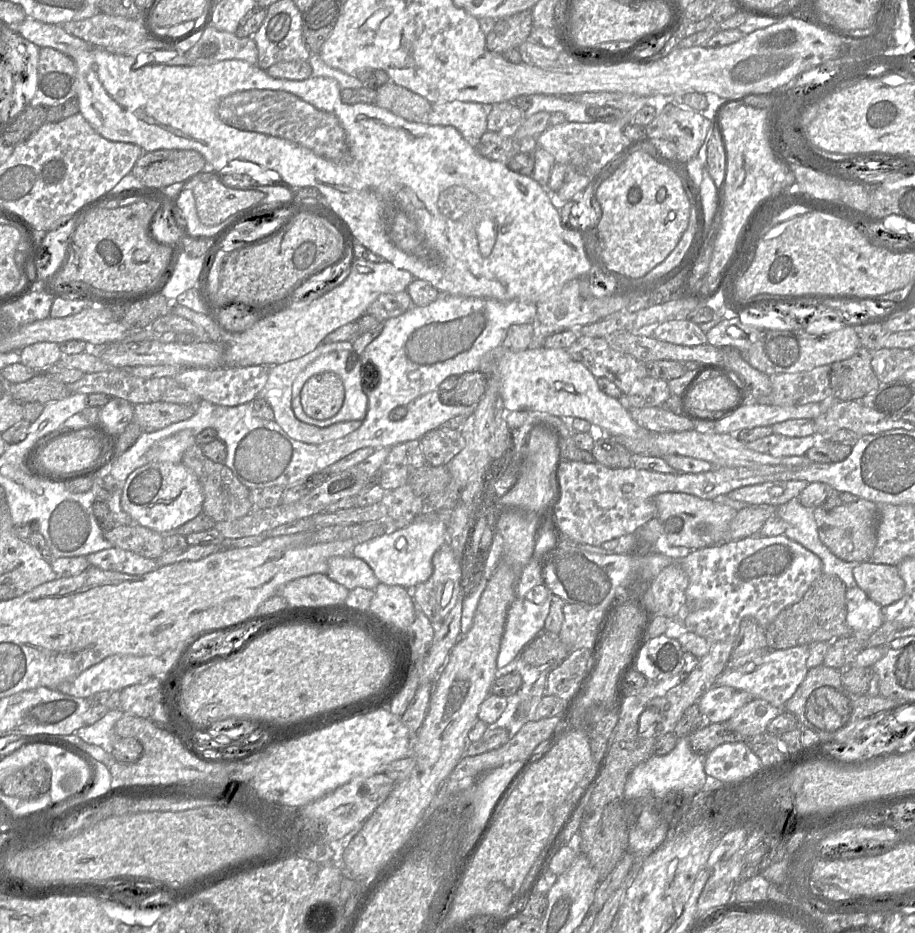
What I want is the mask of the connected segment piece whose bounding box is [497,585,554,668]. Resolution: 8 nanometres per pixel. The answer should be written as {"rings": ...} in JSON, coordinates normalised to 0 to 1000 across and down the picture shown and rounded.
{"rings":[[[597,627],[584,629],[577,641],[564,639],[554,658],[543,716],[563,707],[595,673],[604,639]]]}

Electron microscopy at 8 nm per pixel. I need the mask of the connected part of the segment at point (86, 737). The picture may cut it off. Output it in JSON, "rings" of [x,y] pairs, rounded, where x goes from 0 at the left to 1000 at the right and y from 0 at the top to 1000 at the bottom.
{"rings":[[[131,759],[121,760],[103,776],[85,781],[83,787],[92,795],[109,800],[116,806],[122,807],[125,778],[134,765],[136,763]]]}

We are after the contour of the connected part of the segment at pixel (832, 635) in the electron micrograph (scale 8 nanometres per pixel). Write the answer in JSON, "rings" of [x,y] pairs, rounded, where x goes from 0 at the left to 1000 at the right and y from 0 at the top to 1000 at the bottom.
{"rings":[[[898,614],[882,631],[877,641],[864,650],[855,654],[850,660],[835,674],[838,696],[852,697],[869,692],[887,692],[894,688],[908,689],[919,683],[932,681],[931,675],[925,667],[925,628],[921,623],[911,616]]]}

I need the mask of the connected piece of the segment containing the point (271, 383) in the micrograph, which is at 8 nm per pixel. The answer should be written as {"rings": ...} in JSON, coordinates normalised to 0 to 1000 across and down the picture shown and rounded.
{"rings":[[[385,365],[351,368],[341,377],[328,384],[295,393],[293,407],[290,414],[287,415],[287,417],[283,420],[281,426],[287,427],[296,435],[299,442],[299,451],[306,457],[306,459],[313,465],[315,465],[321,472],[336,476],[345,476],[345,477],[353,476],[360,473],[374,469],[395,457],[396,451],[383,450],[383,451],[369,452],[356,459],[350,459],[346,457],[342,457],[329,452],[323,448],[319,439],[319,434],[318,434],[319,413],[326,401],[329,398],[331,398],[340,388],[342,388],[349,382],[363,376],[372,376],[372,375],[385,376],[386,375]]]}

